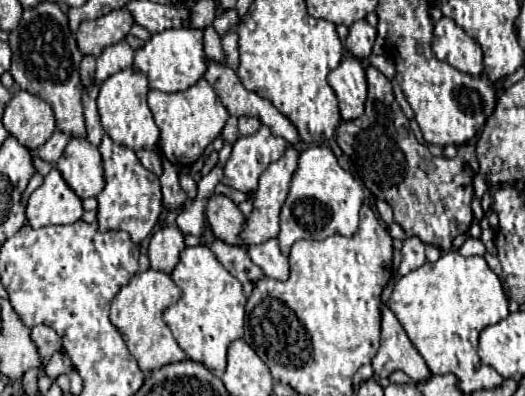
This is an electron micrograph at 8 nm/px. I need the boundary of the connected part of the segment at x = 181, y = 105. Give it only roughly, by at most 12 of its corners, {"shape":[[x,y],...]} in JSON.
{"shape":[[211,85],[151,89],[147,105],[161,151],[193,165],[223,131],[229,113]]}

